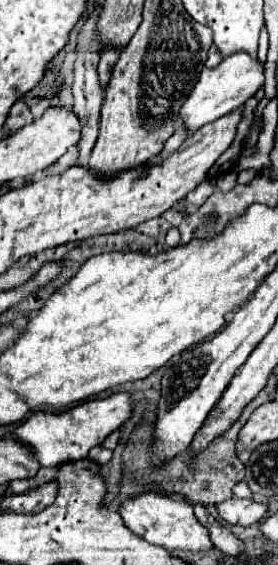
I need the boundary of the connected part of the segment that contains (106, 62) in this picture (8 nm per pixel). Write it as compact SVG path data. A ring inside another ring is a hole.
M104 48L104 52L100 54L100 66L98 66L98 72L100 72L100 84L102 84L102 88L108 84L108 78L110 78L110 70L112 70L112 66L116 64L116 60L118 60L118 50L114 50L114 48Z

